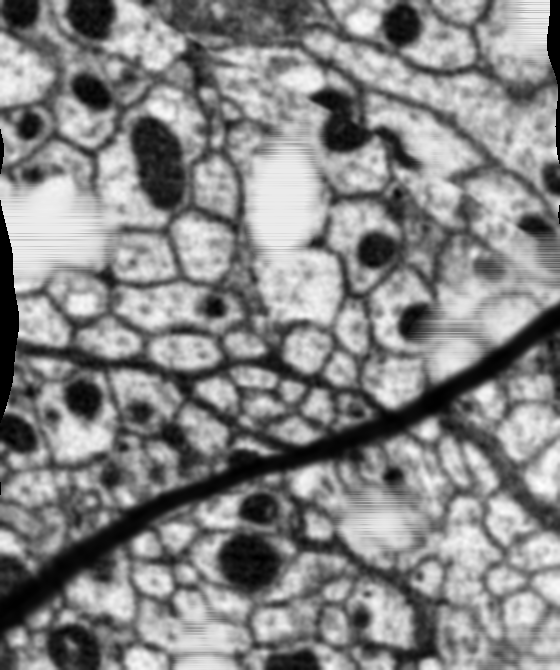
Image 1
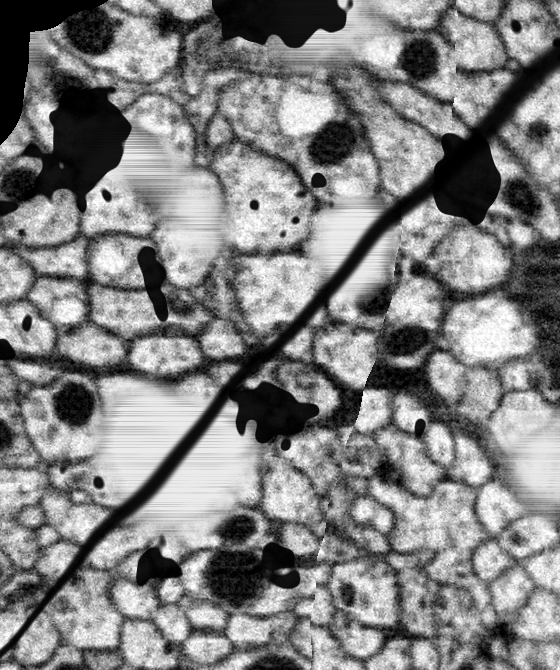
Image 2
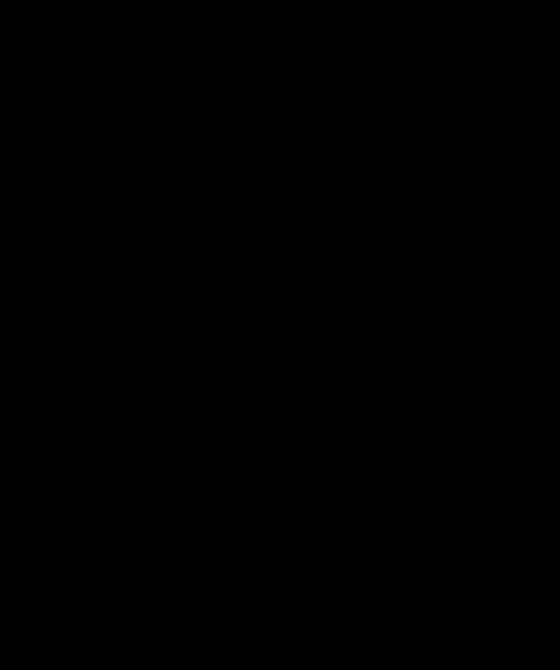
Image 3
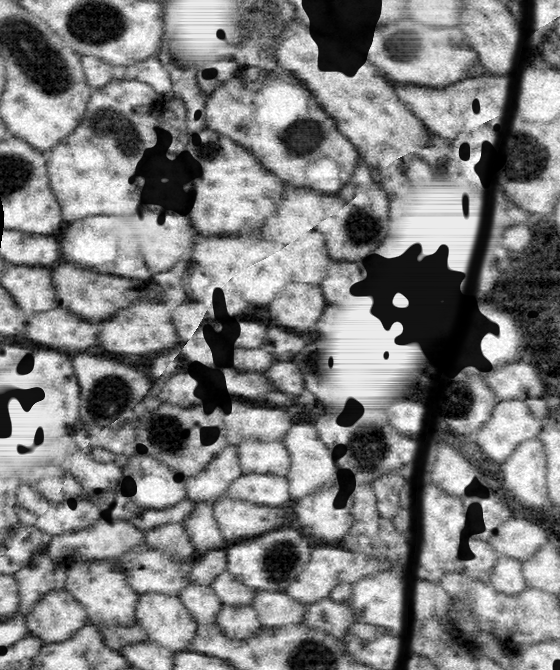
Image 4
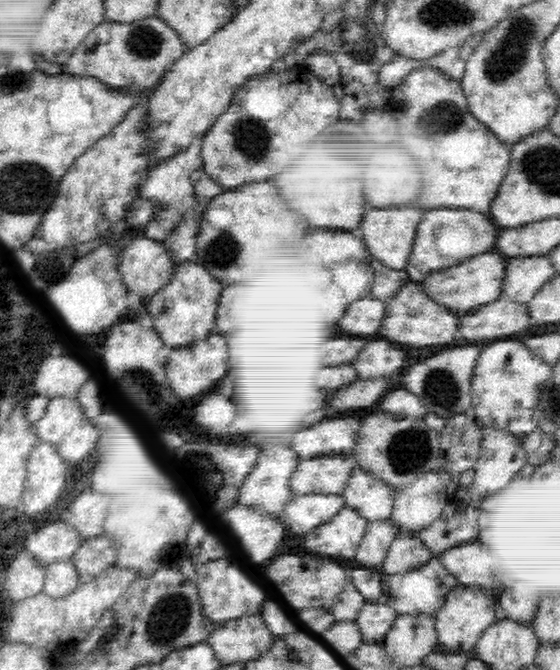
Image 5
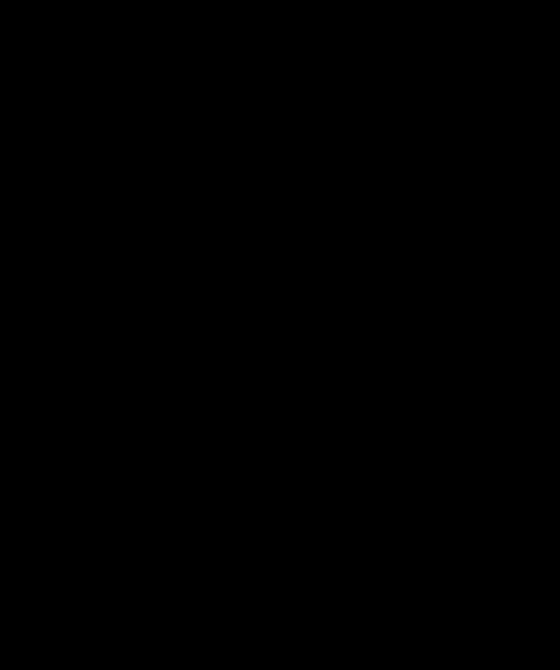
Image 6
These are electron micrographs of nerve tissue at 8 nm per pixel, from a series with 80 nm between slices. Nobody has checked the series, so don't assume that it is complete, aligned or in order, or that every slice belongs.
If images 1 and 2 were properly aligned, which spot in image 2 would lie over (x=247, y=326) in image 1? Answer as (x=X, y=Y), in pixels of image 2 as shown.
(x=234, y=328)

